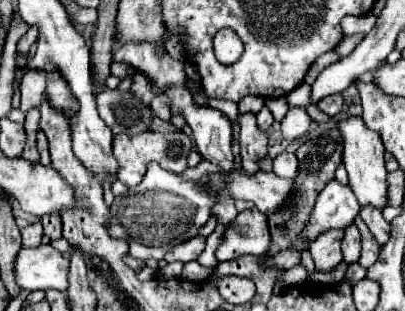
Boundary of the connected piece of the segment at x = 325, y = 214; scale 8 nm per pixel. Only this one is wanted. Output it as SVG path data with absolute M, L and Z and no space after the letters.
M335 179L329 181L329 185L325 185L323 193L317 197L315 209L305 231L293 243L293 247L301 247L303 239L317 239L317 235L321 235L327 229L343 229L351 225L359 213L359 207L361 205L357 205L357 199L353 197L349 185L341 185Z

